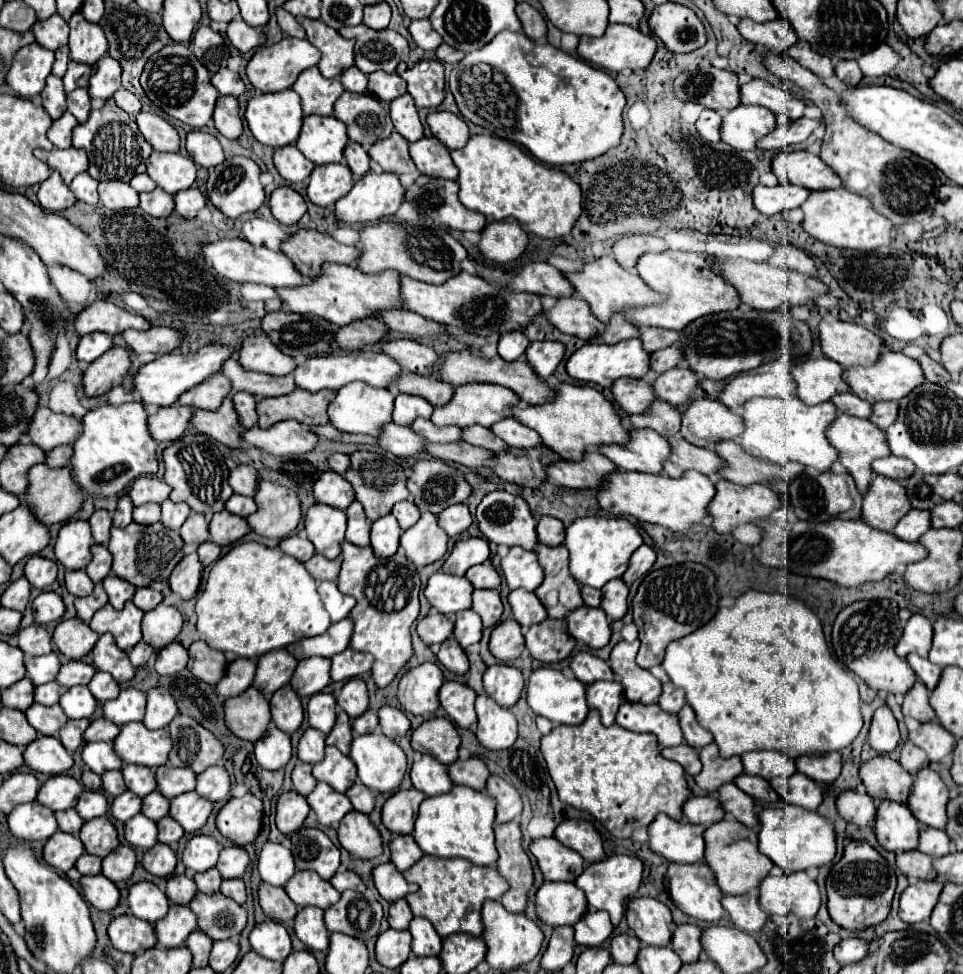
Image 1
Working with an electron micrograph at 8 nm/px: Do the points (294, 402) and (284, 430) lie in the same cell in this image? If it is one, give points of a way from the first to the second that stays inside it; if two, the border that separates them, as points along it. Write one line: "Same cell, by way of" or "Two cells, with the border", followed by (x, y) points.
Two cells, with the border (257, 425), (263, 429), (269, 429), (269, 427), (279, 423), (279, 421), (294, 419), (312, 428)

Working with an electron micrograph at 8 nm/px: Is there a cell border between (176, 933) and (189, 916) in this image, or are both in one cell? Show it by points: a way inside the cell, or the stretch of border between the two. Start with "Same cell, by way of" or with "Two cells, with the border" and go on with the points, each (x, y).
Same cell, by way of (186, 926)

